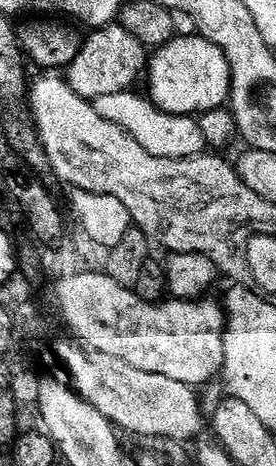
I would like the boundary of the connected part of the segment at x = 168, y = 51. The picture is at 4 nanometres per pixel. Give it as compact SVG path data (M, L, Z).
M175 36L148 60L150 92L148 99L160 110L177 116L194 116L223 107L230 99L228 58L203 36Z

